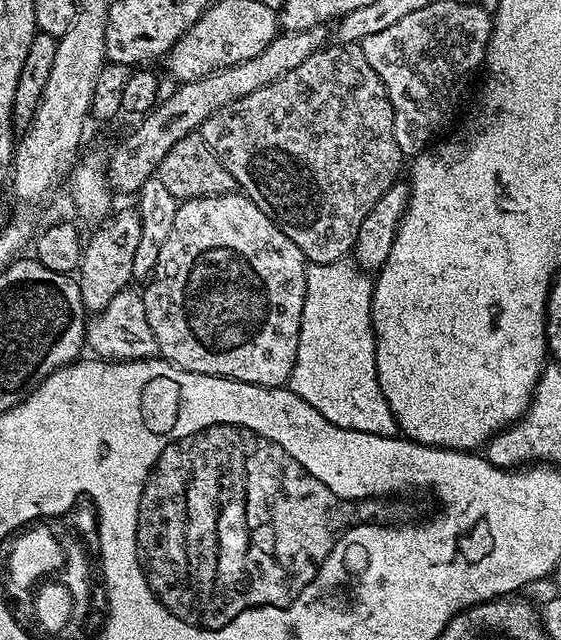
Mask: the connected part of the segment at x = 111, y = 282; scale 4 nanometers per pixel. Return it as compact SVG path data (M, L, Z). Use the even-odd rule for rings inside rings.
M138 210L119 211L107 216L94 228L83 243L83 255L79 259L77 282L81 301L88 312L105 309L117 293L128 288L133 279L133 256L137 253L137 241L141 241L141 221Z

